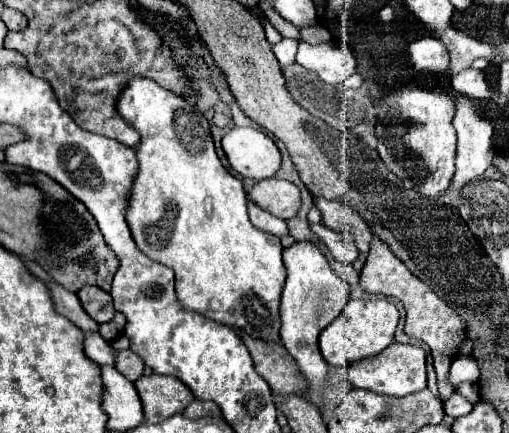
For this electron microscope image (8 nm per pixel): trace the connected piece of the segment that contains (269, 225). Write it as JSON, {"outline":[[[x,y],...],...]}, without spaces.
{"outline":[[[248,204],[248,214],[250,214],[250,222],[262,230],[262,232],[268,232],[268,234],[274,234],[274,236],[286,236],[288,234],[288,224],[286,220],[280,220],[268,212],[264,212],[262,208],[258,208],[256,204]]]}

